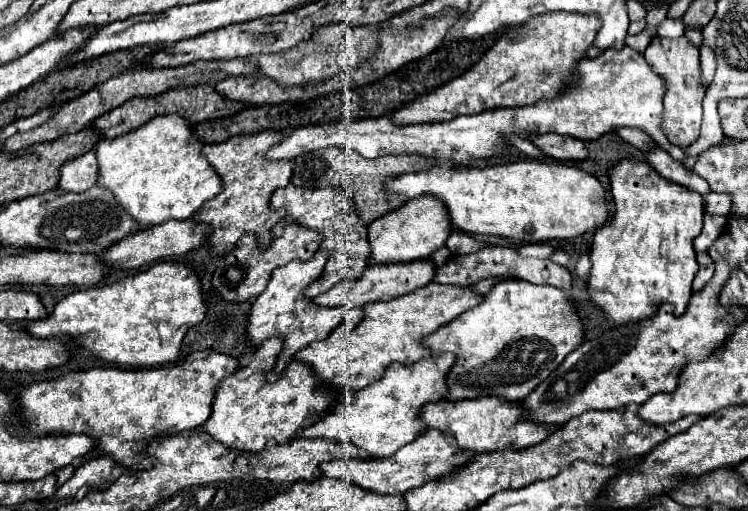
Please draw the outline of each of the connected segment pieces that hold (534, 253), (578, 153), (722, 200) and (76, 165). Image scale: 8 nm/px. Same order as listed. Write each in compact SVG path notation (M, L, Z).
M536 243L536 245L522 245L522 247L518 249L518 253L520 253L522 257L548 259L548 257L554 253L554 249L552 249L550 245L546 245L546 243Z
M532 135L528 137L542 153L556 157L560 161L574 161L574 159L584 159L588 155L586 147L582 145L582 141L572 139L572 137L562 137L562 135Z
M708 193L706 195L706 211L710 215L728 215L730 213L730 203L732 197L724 195L724 193Z
M88 151L86 155L66 161L60 169L60 183L58 187L62 191L86 191L90 187L94 187L98 181L98 161L96 161L96 153Z

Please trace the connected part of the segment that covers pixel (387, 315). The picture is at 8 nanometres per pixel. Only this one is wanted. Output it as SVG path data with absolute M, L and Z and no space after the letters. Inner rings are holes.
M430 281L426 287L400 295L396 299L364 305L366 317L352 333L343 333L338 326L328 339L314 341L300 353L296 353L296 359L308 363L314 369L316 377L332 387L350 385L352 389L364 389L370 383L378 381L394 361L408 365L428 357L430 349L422 345L424 337L450 323L460 313L472 309L482 299L484 295L474 287L442 285Z

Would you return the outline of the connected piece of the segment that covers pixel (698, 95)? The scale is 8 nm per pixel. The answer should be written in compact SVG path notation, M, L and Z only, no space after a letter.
M654 37L644 51L646 61L652 65L652 69L664 77L666 81L666 97L664 97L664 121L662 129L672 145L688 147L692 145L700 135L702 125L702 99L706 93L706 87L702 85L700 75L700 51L696 45L692 45L686 37L678 39L664 39Z

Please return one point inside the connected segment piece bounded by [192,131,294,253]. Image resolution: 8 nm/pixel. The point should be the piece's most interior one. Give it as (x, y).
(249, 178)

